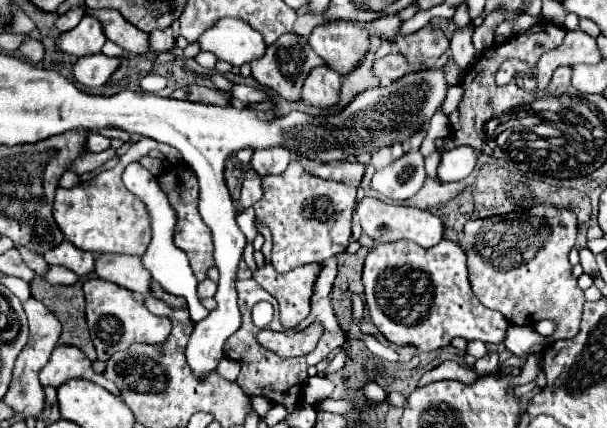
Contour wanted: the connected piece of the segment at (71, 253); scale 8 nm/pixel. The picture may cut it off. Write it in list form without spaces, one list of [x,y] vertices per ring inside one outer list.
[[[63,241],[59,247],[45,253],[45,261],[49,265],[61,265],[77,273],[79,277],[85,277],[95,271],[95,257],[89,251],[81,251],[73,247],[73,243]]]

